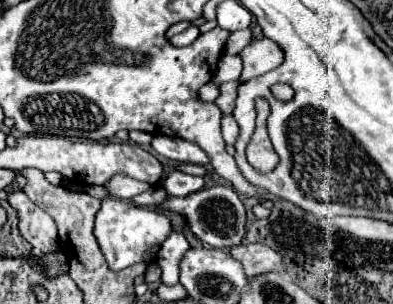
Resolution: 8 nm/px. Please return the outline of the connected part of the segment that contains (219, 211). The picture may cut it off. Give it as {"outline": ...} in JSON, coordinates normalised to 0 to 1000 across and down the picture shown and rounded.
{"outline":[[[547,609],[547,615],[532,615],[532,622],[511,622],[491,641],[481,641],[481,648],[466,648],[466,655],[430,648],[420,661],[415,688],[425,688],[425,674],[435,674],[435,688],[445,688],[450,701],[471,707],[496,780],[532,813],[583,819],[583,813],[608,806],[623,780],[623,720],[628,720],[623,674],[588,615]]]}

